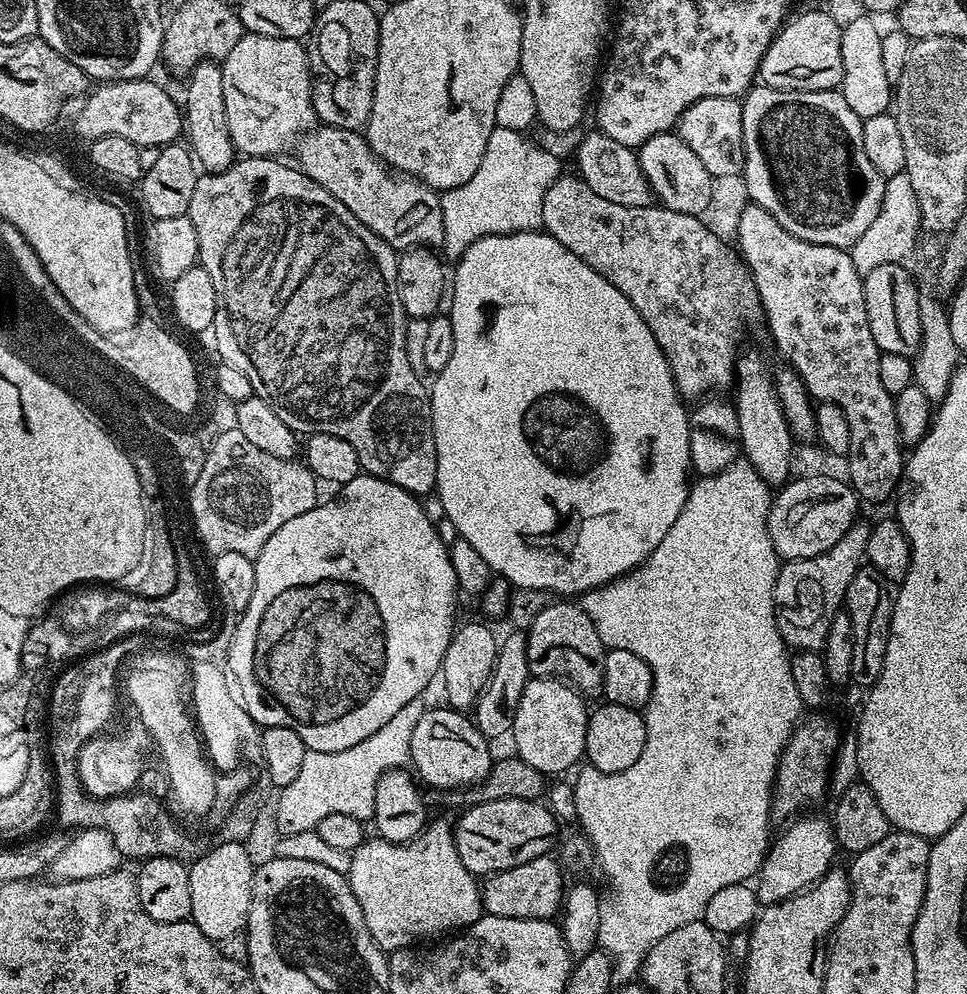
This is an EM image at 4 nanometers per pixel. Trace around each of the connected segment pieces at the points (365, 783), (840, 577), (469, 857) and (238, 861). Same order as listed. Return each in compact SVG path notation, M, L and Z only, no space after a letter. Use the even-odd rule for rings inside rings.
M423 699L411 700L382 726L382 730L374 730L370 738L358 742L358 746L350 746L346 750L337 752L309 752L306 759L302 762L300 773L294 777L294 782L290 786L279 789L276 800L276 828L280 836L289 836L290 834L302 834L315 830L318 822L322 818L327 818L330 814L350 814L350 818L368 822L376 815L374 810L374 790L378 790L378 778L386 774L391 768L404 768L410 760L410 738L414 730L418 727L418 718L426 710L426 704Z
M853 524L850 531L830 550L805 560L789 560L781 563L774 586L776 625L780 637L789 649L802 652L820 652L827 640L831 620L841 611L844 595L850 586L850 578L862 567L868 541L869 525Z
M502 798L482 802L473 808L463 809L459 816L460 821L454 824L458 858L462 858L462 866L477 878L502 870L514 870L514 866L522 866L522 862L534 862L534 858L553 851L558 817L550 807L535 800Z
M243 843L209 847L204 857L191 861L188 870L192 907L190 919L198 926L198 930L202 930L202 934L217 942L248 927L254 860L248 857L244 847Z

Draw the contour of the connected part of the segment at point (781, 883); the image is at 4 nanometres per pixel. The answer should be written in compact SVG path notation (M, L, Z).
M812 814L793 819L787 825L789 828L777 840L775 837L771 841L754 884L756 899L761 905L777 904L789 896L797 896L819 882L829 868L833 867L835 860L832 859L835 858L836 852L838 853L838 845L836 836L832 833L832 821L825 817L823 820L820 816L808 815Z

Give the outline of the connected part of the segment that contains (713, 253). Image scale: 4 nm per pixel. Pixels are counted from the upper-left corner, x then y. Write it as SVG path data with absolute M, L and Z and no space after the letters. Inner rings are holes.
M561 175L550 190L546 190L546 198L542 202L543 231L562 242L566 250L582 258L586 266L602 274L606 282L630 298L630 306L642 314L642 322L650 326L650 334L654 334L662 354L666 354L666 362L681 397L704 398L712 393L723 393L720 392L723 388L731 389L736 371L736 339L740 336L740 320L748 320L755 312L757 315L761 311L758 290L748 265L703 224L705 221L701 217L663 206L618 206L614 202L606 202L606 198L598 198L598 194L594 194L579 175L571 175Z

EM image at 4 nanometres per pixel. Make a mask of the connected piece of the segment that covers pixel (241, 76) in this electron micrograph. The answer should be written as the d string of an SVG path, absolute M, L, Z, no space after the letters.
M249 32L226 54L220 69L226 126L241 157L283 157L283 152L317 123L312 105L312 72L301 41Z

